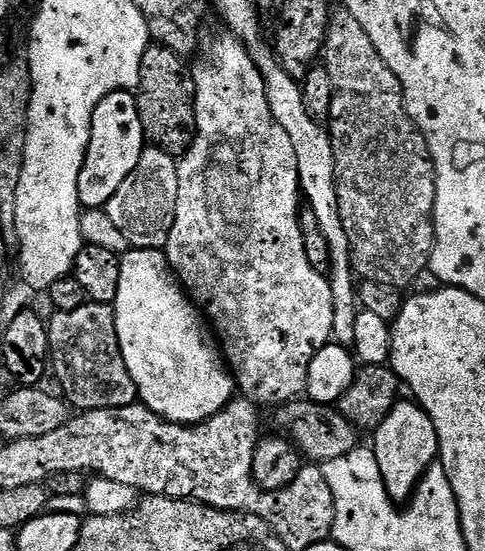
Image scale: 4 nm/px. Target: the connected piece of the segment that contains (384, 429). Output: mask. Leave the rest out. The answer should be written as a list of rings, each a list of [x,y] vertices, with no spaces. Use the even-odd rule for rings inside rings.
[[[399,401],[384,417],[379,427],[373,428],[374,443],[372,450],[376,457],[376,465],[380,469],[380,477],[384,481],[387,493],[395,504],[402,505],[414,494],[422,476],[438,459],[438,438],[436,425],[432,425],[432,417],[417,402]]]

